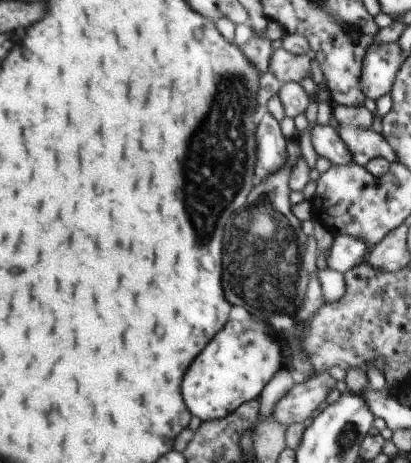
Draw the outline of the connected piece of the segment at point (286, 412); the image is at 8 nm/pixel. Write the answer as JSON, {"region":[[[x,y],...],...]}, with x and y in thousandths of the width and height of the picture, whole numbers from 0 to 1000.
{"region":[[[798,803],[771,808],[749,823],[727,823],[676,866],[659,896],[686,918],[710,922],[749,901],[764,901],[793,873],[803,844],[818,840],[818,819]]]}

